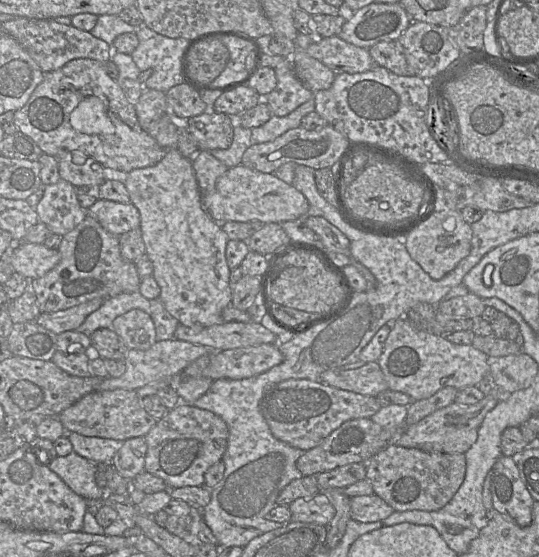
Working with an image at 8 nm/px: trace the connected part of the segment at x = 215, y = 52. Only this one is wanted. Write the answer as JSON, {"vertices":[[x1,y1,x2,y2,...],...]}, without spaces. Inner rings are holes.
{"vertices":[[208,38,190,45,184,56,184,68,194,85,208,89,208,85,223,72,228,61,229,50,224,43,218,39]]}

